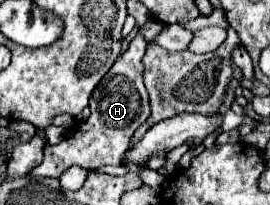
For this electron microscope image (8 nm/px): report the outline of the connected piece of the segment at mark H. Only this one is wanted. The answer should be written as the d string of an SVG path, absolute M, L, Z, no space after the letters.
M137 34L129 48L115 60L111 70L103 76L99 86L91 94L91 116L85 124L75 124L67 130L65 138L57 146L45 146L45 158L39 166L35 166L29 176L57 178L69 166L79 164L83 168L99 168L99 166L119 166L125 150L129 150L129 140L133 132L149 118L149 98L143 86L143 54L147 50L147 42L141 34Z

